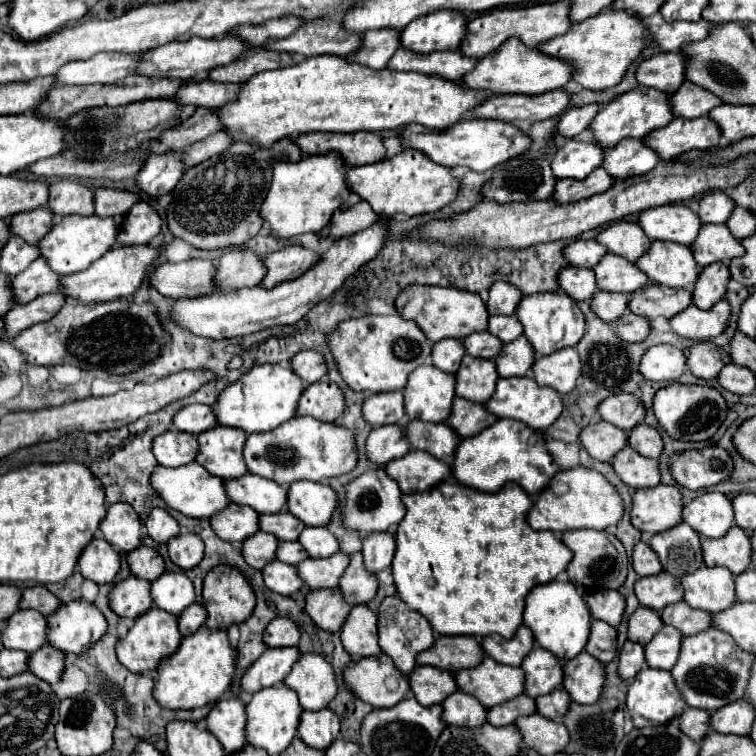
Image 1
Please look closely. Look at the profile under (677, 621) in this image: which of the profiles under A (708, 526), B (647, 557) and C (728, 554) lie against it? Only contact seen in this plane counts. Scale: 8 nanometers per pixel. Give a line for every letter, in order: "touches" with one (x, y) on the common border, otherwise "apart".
A: apart
B: apart
C: apart

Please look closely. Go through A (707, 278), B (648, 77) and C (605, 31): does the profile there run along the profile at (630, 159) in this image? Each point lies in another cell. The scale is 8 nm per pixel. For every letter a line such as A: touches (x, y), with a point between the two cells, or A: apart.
A: apart
B: apart
C: apart

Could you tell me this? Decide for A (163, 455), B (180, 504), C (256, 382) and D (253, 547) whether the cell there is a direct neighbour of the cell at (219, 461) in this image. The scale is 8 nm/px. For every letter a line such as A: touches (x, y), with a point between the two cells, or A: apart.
A: touches (197, 447)
B: touches (208, 470)
C: touches (232, 426)
D: apart

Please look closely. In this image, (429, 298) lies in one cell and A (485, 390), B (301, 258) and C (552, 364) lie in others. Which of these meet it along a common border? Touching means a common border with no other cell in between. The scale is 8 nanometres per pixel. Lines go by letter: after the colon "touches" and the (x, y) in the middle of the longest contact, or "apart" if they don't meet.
A: apart
B: apart
C: apart

